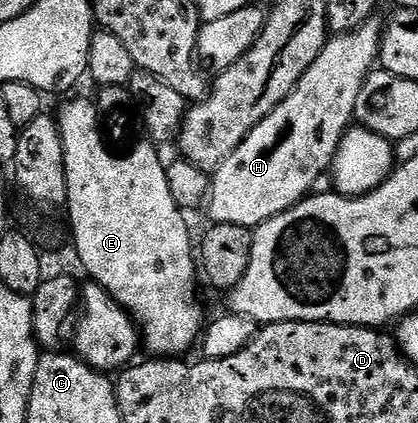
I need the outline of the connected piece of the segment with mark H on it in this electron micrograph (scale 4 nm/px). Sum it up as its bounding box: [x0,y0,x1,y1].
[204,17,383,229]

